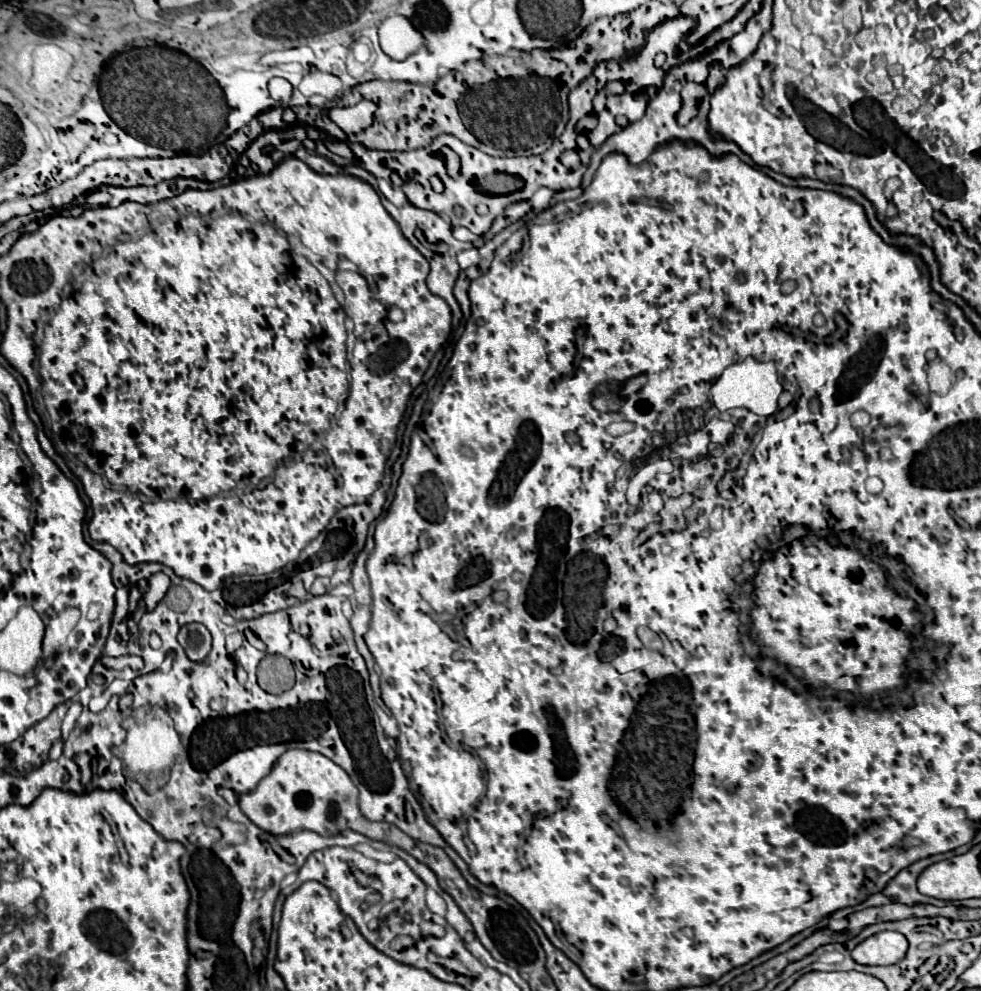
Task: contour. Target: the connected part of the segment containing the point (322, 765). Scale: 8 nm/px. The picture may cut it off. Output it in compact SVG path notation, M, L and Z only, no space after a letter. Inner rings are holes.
M286 750L274 764L268 776L264 776L254 792L238 796L242 812L262 830L278 836L296 830L312 830L322 836L334 836L346 828L356 830L372 840L390 842L412 854L416 860L426 862L426 852L422 852L422 842L404 834L398 826L388 822L370 822L358 810L358 788L350 776L320 752L306 750Z

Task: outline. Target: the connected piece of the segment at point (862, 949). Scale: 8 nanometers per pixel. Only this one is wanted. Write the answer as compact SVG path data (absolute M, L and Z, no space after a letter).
M878 932L866 940L862 940L854 950L852 958L858 964L868 966L888 966L896 964L904 958L908 950L908 940L900 932Z

